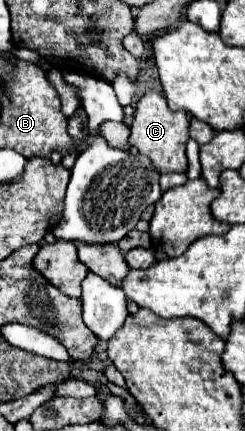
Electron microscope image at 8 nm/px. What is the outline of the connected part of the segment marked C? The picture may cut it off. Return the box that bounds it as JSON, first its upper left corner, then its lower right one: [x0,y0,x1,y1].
[130,91,188,173]

